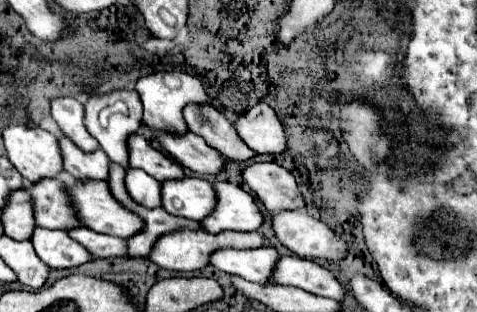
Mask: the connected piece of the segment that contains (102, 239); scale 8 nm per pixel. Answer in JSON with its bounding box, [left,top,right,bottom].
[71,227,129,259]

